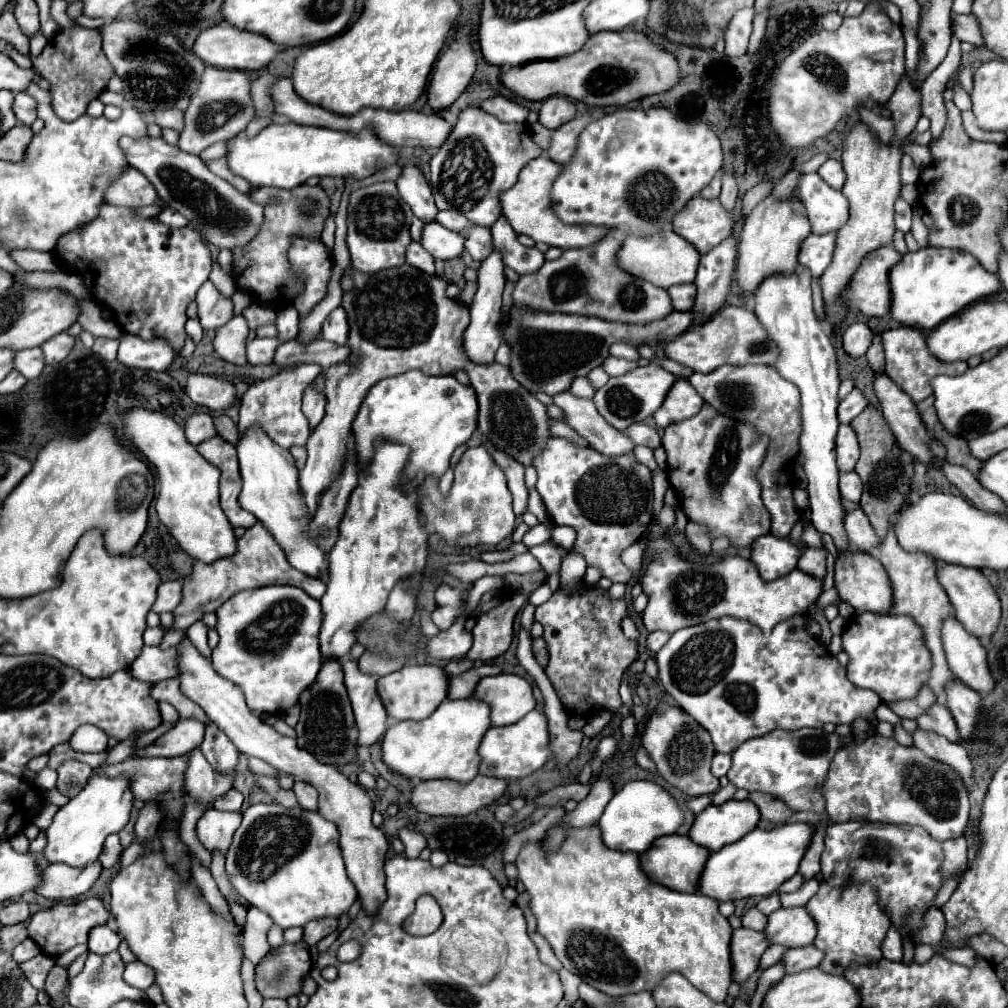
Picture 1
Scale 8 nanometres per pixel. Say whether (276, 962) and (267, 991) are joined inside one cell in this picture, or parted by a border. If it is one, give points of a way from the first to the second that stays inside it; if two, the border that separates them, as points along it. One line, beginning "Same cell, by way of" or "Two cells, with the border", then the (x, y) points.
Same cell, by way of (269, 977)

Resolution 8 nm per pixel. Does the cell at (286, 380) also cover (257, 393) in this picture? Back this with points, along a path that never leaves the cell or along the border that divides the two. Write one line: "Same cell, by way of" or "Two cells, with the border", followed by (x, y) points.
Same cell, by way of (266, 385)

